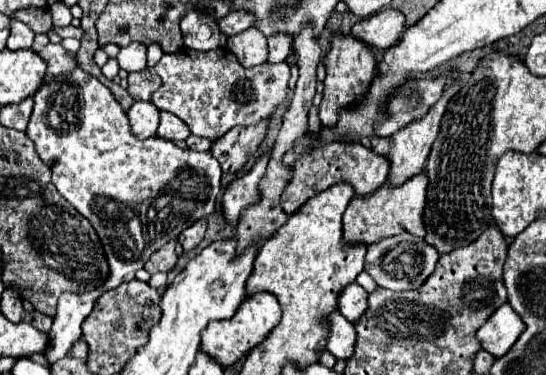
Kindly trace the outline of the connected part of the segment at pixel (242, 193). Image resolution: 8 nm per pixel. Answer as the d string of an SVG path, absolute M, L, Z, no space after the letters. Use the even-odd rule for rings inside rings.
M263 154L255 166L251 168L251 172L235 182L231 182L223 194L223 216L227 222L231 222L233 226L237 224L239 220L239 214L243 208L255 204L259 200L259 190L257 190L257 184L259 180L263 178L265 174L265 168L267 168L267 160L269 160L269 154Z

